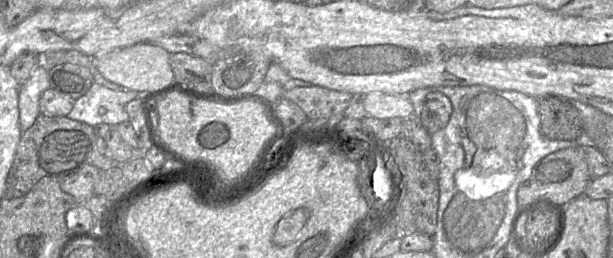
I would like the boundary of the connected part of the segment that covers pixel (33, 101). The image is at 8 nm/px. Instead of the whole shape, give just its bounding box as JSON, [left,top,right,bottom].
[18,66,49,132]

